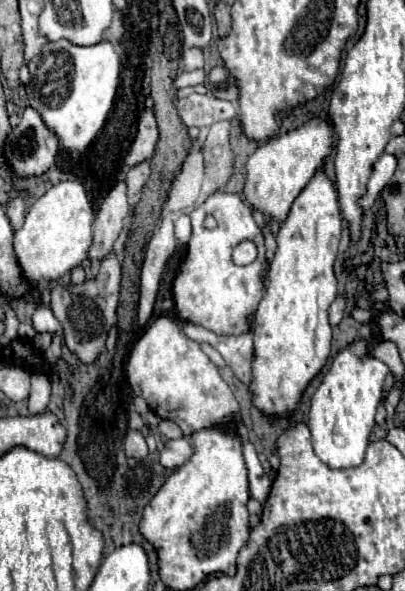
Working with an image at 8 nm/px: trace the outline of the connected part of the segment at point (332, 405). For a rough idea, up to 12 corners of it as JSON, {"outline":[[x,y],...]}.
{"outline":[[361,339],[313,395],[315,455],[363,463],[389,367]]}

